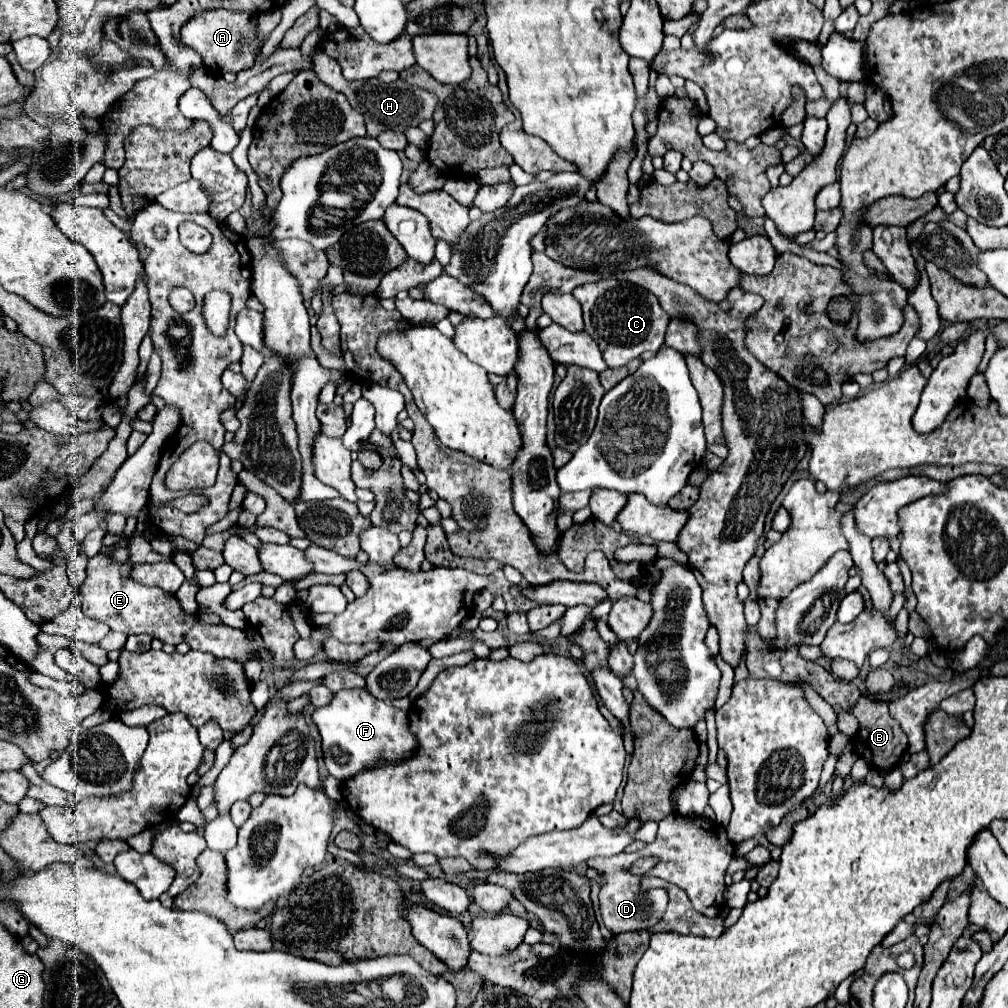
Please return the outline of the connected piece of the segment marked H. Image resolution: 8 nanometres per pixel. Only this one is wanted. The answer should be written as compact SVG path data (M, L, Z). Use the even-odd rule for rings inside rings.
M315 52L313 58L311 58L311 64L313 64L313 72L315 76L335 88L337 92L343 92L349 100L349 104L355 108L355 112L359 112L363 118L365 118L365 124L367 124L367 136L377 136L379 132L383 132L383 128L409 128L409 126L417 126L419 122L423 120L429 120L433 110L435 110L435 94L427 92L427 90L421 90L421 88L415 88L411 84L403 84L403 80L397 80L393 84L381 84L377 78L371 78L371 80L345 80L343 74L341 74L341 68L339 64L327 56L325 52Z

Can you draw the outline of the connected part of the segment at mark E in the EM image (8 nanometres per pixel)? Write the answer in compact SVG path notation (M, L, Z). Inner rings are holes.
M109 554L91 558L87 564L87 580L81 584L79 592L75 592L83 612L105 622L113 632L149 634L164 644L187 642L191 650L209 652L217 660L235 660L241 666L245 666L249 660L259 660L259 644L257 640L249 638L245 630L231 628L227 624L201 624L195 614L189 614L181 608L173 592L165 592L163 588L149 588L133 580L131 572L133 562L117 562Z

